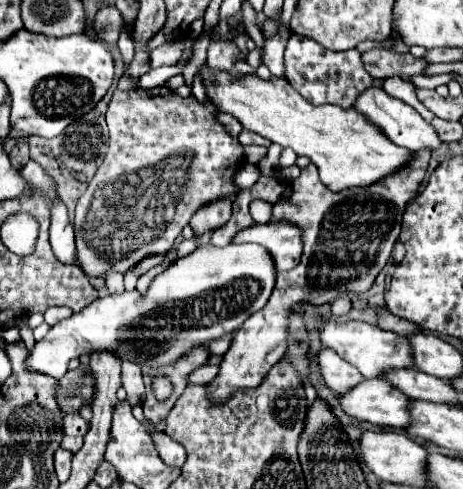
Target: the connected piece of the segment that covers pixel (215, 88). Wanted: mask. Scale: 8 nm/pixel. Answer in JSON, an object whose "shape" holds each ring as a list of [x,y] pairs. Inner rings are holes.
{"shape":[[[202,66],[200,74],[204,76],[204,86],[206,86],[208,98],[222,112],[228,112],[234,118],[238,118],[240,124],[246,130],[256,132],[256,134],[268,138],[270,142],[280,144],[282,148],[290,146],[298,156],[308,156],[312,160],[312,164],[318,166],[320,180],[332,192],[340,192],[340,190],[346,190],[346,188],[354,188],[354,186],[370,186],[370,184],[394,174],[394,170],[400,170],[402,166],[408,166],[410,160],[412,160],[410,150],[396,146],[374,122],[366,120],[366,116],[360,114],[358,110],[354,110],[354,108],[342,110],[340,106],[332,106],[332,104],[314,106],[314,104],[306,102],[306,98],[302,98],[284,78],[262,80],[256,74],[244,76],[244,78],[234,78],[228,72],[210,72],[208,66]]]}

